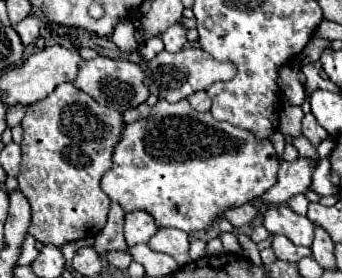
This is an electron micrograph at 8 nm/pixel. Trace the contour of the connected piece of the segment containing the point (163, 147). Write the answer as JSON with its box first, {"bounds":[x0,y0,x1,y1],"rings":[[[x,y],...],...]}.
{"bounds":[101,99,281,233],"rings":[[[181,99],[177,103],[157,101],[147,119],[125,125],[117,147],[113,147],[113,167],[103,175],[101,189],[113,203],[119,203],[125,213],[147,211],[157,227],[175,227],[187,233],[211,227],[227,209],[245,205],[263,195],[277,179],[281,159],[277,157],[271,141],[257,141],[251,131],[221,123],[209,111],[197,113]]]}

